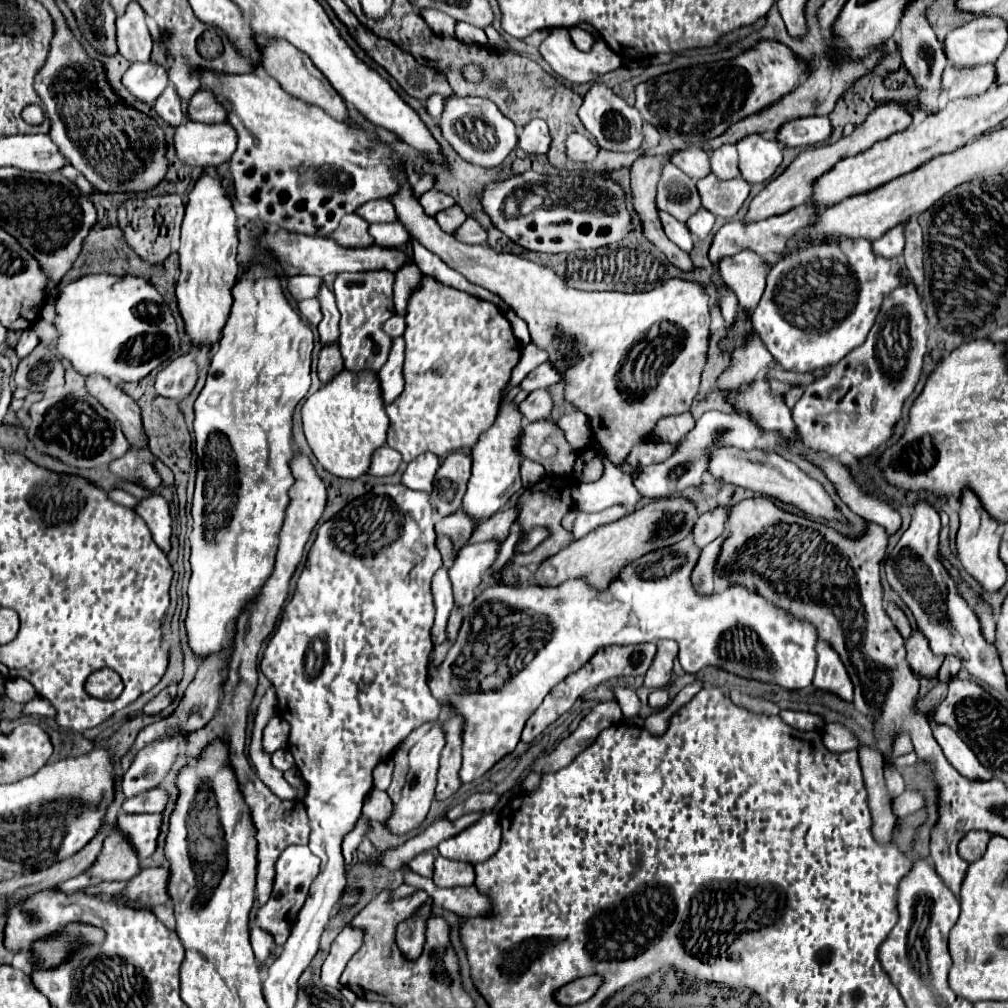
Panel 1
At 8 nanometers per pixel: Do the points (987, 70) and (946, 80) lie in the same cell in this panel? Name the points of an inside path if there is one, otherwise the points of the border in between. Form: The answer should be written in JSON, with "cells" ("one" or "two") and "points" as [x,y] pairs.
{"cells":"one","points":[[967,81]]}

